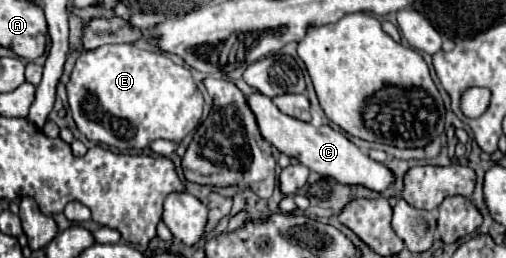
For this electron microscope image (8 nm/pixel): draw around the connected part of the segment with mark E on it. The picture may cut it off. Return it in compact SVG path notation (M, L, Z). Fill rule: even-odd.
M105 44L93 52L81 52L67 82L67 104L77 130L91 142L107 144L119 152L145 150L159 138L181 142L201 122L203 96L197 90L187 68L171 62L167 56L143 50L135 44Z

